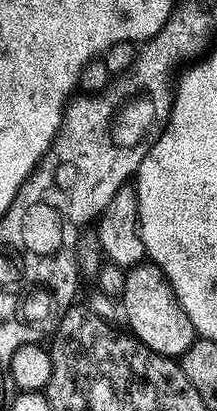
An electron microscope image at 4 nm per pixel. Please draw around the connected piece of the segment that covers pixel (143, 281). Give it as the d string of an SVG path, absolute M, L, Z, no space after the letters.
M140 263L130 266L126 276L121 298L123 313L127 316L126 328L145 343L145 347L157 351L162 357L182 358L185 350L197 340L197 334L165 275L153 264Z

